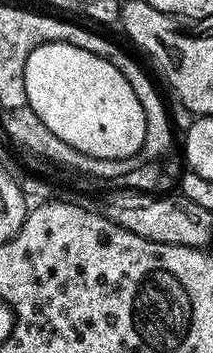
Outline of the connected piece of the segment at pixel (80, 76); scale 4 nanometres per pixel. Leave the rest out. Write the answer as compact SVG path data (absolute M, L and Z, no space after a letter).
M42 44L26 60L25 83L27 106L38 115L38 121L42 121L54 137L66 142L75 154L88 154L99 161L134 158L141 154L146 130L142 101L134 97L130 81L122 77L120 70L109 59L96 52L87 52L81 45Z

